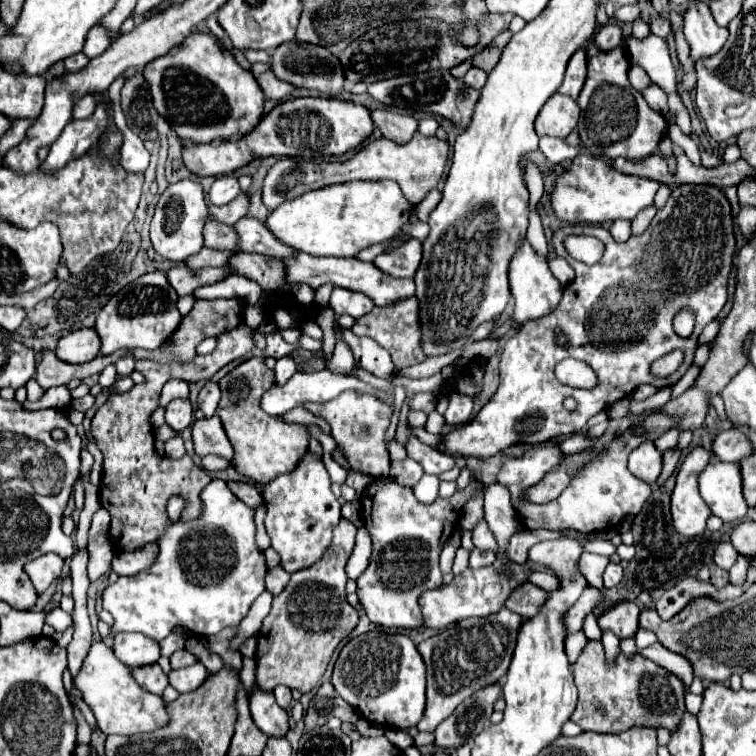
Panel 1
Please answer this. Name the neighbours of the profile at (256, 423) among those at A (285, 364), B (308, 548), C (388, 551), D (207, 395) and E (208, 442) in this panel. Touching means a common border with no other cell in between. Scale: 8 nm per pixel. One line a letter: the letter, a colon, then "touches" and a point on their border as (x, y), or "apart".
A: touches (273, 376)
B: touches (288, 472)
C: apart
D: touches (220, 398)
E: touches (227, 436)

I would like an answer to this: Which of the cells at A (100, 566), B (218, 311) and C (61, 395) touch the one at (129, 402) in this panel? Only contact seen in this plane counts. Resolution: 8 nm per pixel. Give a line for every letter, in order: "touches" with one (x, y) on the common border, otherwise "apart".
A: touches (110, 543)
B: touches (167, 361)
C: apart

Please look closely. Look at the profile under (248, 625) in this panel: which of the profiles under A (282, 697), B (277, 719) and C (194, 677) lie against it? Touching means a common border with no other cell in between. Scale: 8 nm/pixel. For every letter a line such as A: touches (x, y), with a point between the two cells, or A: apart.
A: apart
B: apart
C: apart

